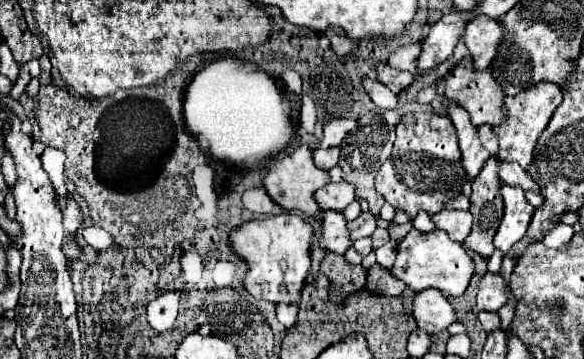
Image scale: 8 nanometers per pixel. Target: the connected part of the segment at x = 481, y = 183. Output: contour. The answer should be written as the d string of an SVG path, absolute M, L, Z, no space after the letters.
M492 155L484 163L482 171L472 179L470 213L474 215L474 225L472 225L472 233L468 235L464 247L484 257L490 257L494 253L492 239L504 215L504 203L500 195L502 179L498 171L500 171L500 159Z

